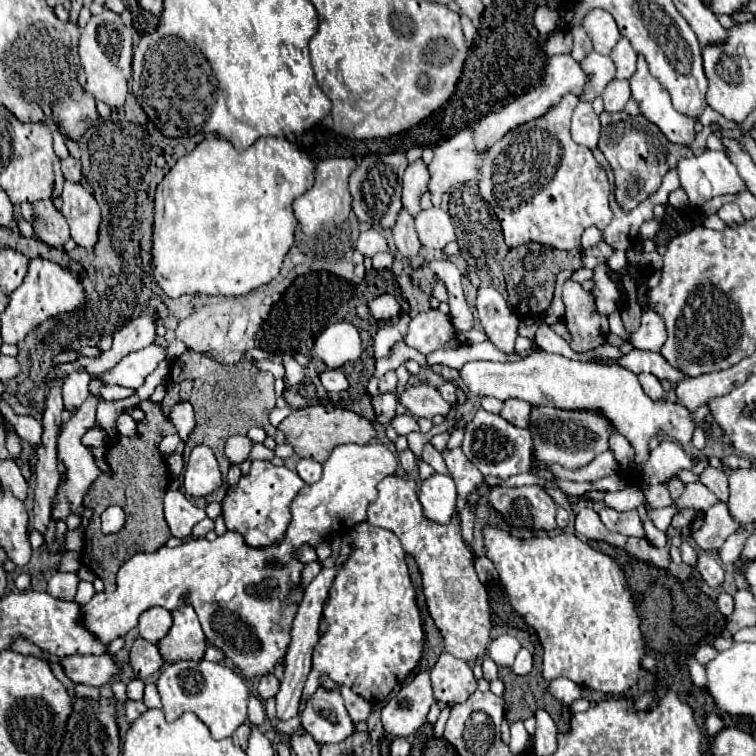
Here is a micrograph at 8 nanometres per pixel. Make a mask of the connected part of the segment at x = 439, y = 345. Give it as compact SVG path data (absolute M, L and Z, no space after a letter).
M432 308L416 314L410 320L404 342L422 354L432 354L436 350L456 350L464 346L464 342L456 336L448 316Z

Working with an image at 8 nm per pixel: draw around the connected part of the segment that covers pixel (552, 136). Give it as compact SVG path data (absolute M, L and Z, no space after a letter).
M564 94L562 100L556 106L552 106L544 116L524 122L518 128L510 130L500 142L496 142L486 152L482 174L478 176L478 188L480 196L496 212L508 248L526 242L538 242L558 250L580 248L580 236L586 228L606 228L612 220L612 210L608 206L610 184L604 168L596 162L596 158L586 146L580 146L570 138L570 116L576 104L578 98L574 94Z

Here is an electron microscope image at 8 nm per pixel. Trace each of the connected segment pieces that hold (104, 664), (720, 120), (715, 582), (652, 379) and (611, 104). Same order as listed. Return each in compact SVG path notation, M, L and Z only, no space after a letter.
M80 654L64 656L64 658L60 658L60 666L72 682L88 684L88 686L108 684L118 672L118 666L114 664L110 654L102 654L102 656L80 656Z
M710 106L700 114L700 118L698 118L704 126L708 126L708 124L712 124L712 122L716 122L716 124L720 124L720 126L724 126L724 128L738 128L738 124L736 122L730 122L730 120L726 120L724 116L720 116L718 112L714 112Z
M698 552L698 564L696 570L702 574L706 584L710 588L720 588L724 582L724 568L722 564L714 558L714 554L708 552Z
M638 374L638 382L642 386L642 390L652 398L652 400L662 400L662 398L670 398L670 394L662 388L660 380L652 374Z
M612 80L604 94L604 110L606 112L622 112L626 102L630 100L630 86L628 86L628 80Z

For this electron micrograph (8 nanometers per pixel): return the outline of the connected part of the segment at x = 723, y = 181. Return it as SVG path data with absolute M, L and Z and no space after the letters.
M706 150L700 156L680 160L676 170L692 206L702 206L722 194L740 194L746 190L746 182L724 152Z

